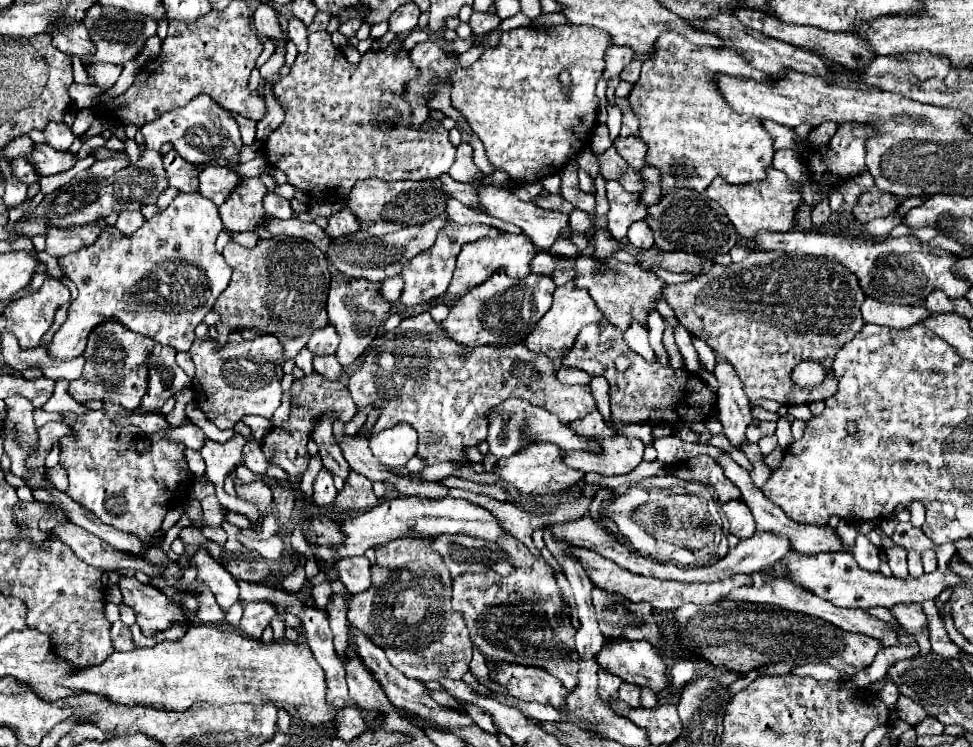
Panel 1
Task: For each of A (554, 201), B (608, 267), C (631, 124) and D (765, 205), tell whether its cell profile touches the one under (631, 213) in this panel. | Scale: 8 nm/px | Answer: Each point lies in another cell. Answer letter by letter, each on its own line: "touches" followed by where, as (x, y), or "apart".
A: apart
B: apart
C: apart
D: apart

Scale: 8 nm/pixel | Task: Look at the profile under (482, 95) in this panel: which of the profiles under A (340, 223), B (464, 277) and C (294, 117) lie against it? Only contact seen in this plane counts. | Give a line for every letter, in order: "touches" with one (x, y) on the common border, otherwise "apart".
A: apart
B: apart
C: touches (413, 63)

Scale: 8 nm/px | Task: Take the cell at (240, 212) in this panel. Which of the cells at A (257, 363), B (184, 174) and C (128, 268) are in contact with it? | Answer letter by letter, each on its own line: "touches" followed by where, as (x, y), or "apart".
A: apart
B: apart
C: touches (220, 217)

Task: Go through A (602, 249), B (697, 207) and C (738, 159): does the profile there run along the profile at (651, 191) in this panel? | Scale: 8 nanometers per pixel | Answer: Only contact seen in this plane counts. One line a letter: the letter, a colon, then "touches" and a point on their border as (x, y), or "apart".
A: apart
B: touches (657, 203)
C: touches (660, 176)

